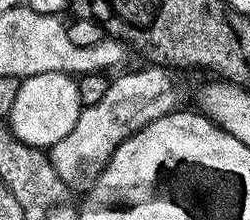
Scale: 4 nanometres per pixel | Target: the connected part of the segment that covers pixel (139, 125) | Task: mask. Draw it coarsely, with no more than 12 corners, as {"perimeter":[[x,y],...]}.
{"perimeter":[[172,73],[113,80],[49,150],[87,194],[123,142],[176,111]]}

